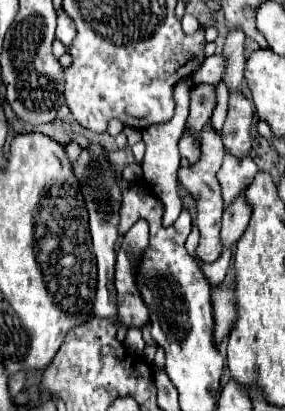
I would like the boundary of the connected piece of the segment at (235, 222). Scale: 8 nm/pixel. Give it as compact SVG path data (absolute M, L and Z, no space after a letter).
M235 200L235 204L231 204L231 208L225 208L223 212L221 246L235 246L239 236L243 234L243 228L247 228L247 204L243 204L243 200Z

